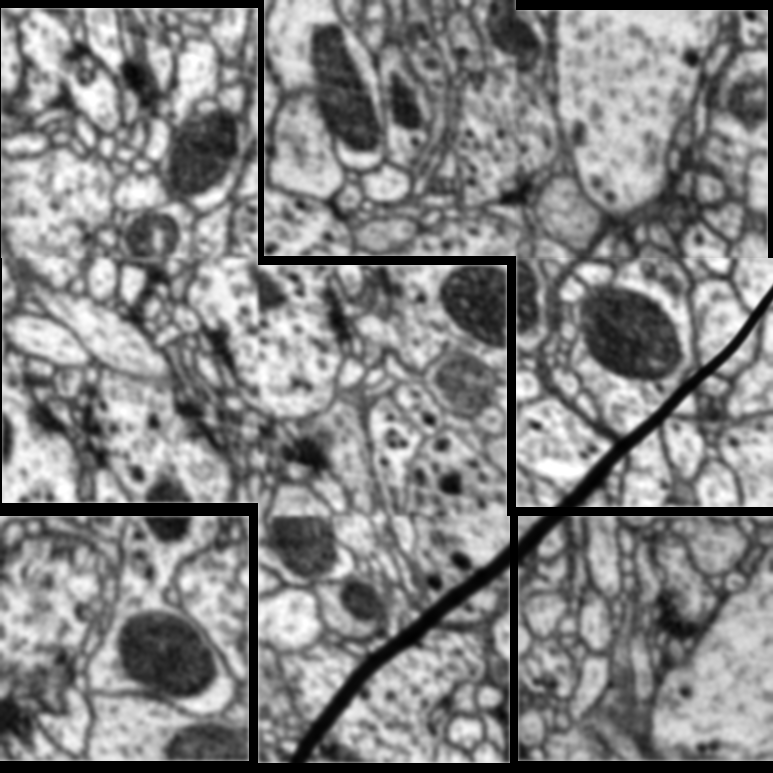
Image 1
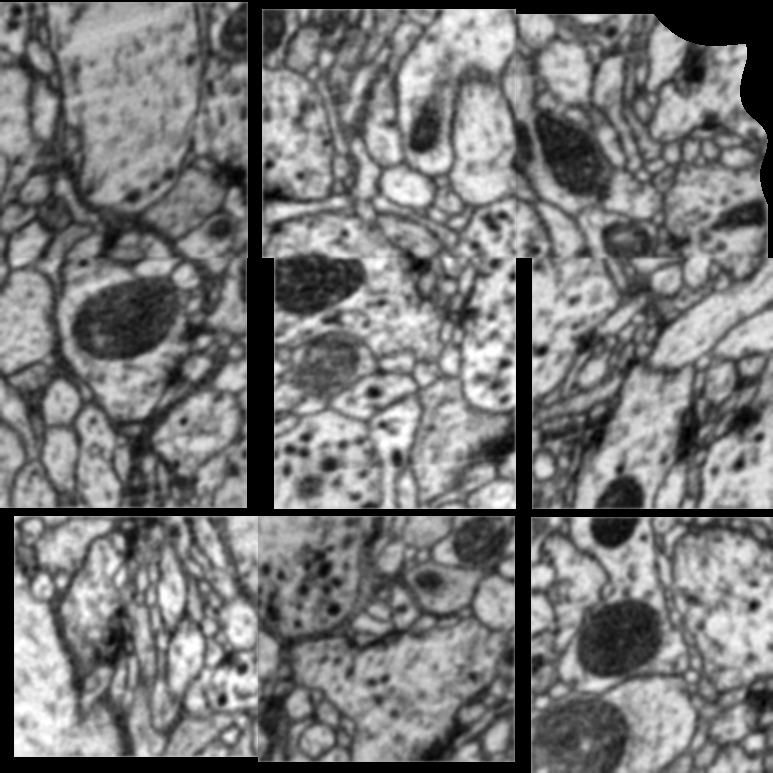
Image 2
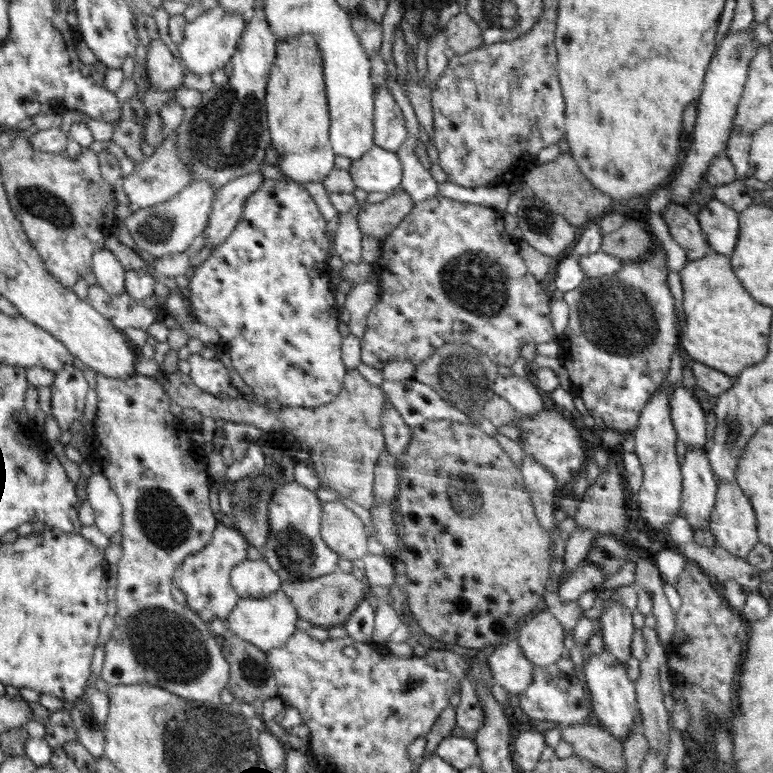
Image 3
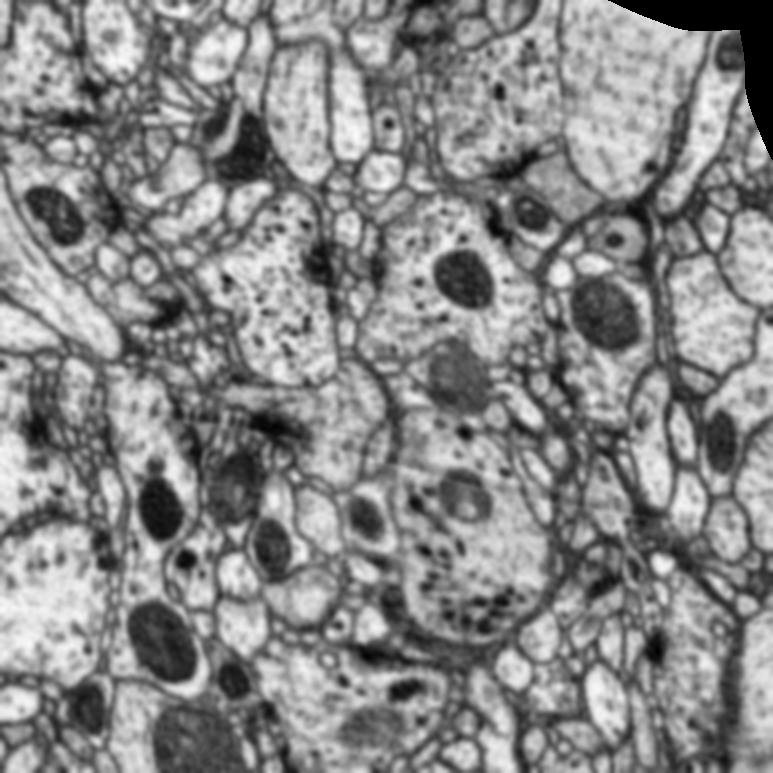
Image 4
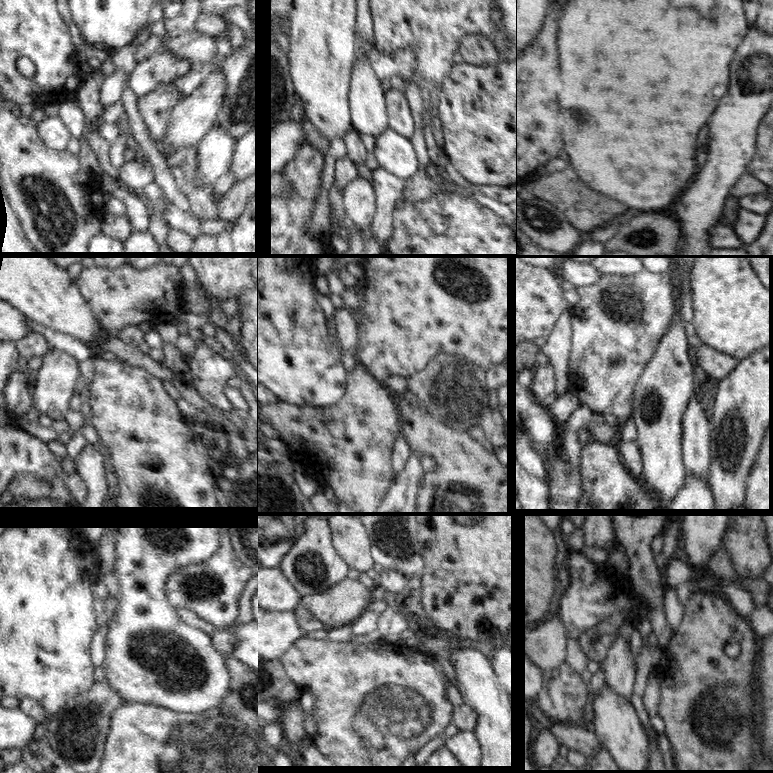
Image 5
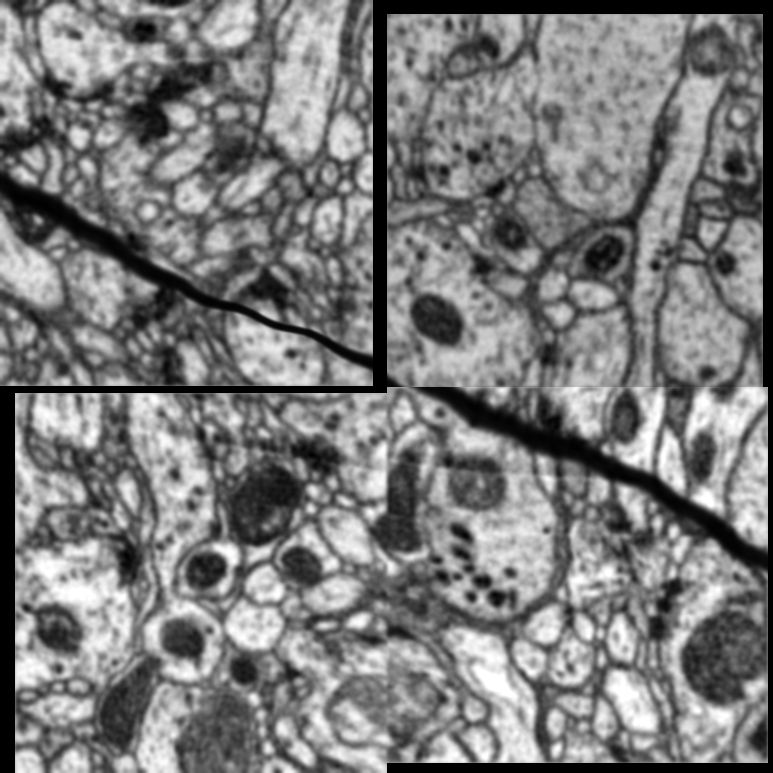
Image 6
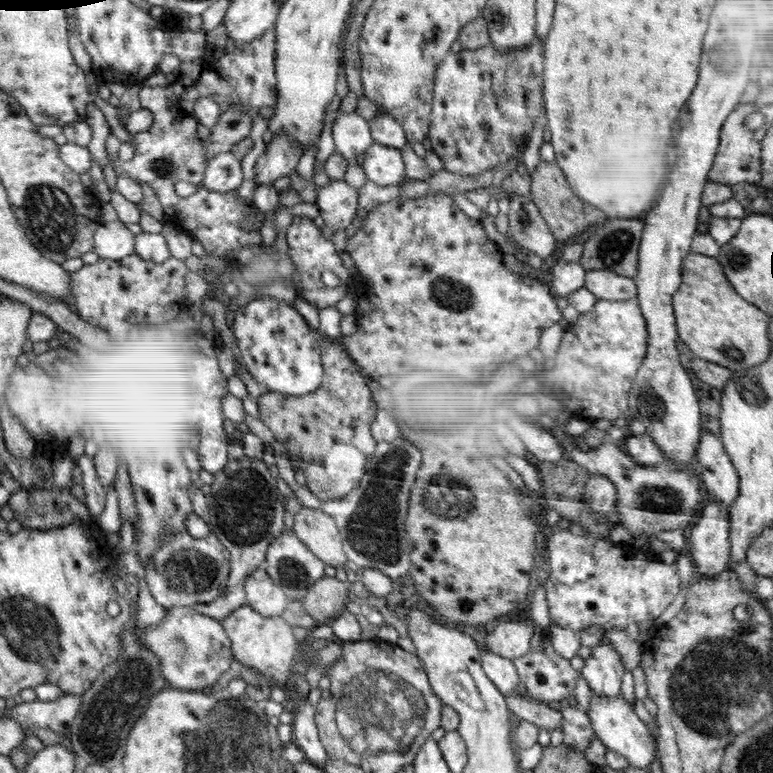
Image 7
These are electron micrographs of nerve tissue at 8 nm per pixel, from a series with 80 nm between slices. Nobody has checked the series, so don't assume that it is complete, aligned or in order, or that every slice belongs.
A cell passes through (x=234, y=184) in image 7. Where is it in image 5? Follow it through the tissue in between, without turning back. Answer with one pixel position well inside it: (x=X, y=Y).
(x=215, y=151)

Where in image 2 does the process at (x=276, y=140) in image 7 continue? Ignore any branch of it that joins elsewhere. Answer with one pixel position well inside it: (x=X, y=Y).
(x=570, y=246)

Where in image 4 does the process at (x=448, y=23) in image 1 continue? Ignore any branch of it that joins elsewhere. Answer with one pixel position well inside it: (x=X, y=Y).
(x=469, y=32)

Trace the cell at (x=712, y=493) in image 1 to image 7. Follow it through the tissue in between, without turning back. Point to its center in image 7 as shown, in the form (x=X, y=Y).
(x=763, y=554)

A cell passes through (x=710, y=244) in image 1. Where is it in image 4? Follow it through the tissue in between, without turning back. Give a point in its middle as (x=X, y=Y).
(x=712, y=224)

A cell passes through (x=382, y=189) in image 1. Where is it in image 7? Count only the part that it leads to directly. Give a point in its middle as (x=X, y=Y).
(x=383, y=166)

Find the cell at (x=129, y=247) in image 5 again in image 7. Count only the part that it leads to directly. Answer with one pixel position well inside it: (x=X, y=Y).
(x=151, y=248)

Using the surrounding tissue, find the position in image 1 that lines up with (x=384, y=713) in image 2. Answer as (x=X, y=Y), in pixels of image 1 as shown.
(x=391, y=712)

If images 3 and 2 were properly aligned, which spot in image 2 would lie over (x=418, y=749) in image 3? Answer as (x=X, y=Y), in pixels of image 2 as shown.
(x=353, y=737)

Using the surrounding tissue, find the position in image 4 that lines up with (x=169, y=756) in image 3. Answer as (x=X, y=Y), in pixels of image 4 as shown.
(x=162, y=756)

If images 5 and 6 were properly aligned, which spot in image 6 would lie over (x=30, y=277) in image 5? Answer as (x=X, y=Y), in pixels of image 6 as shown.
(x=14, y=264)

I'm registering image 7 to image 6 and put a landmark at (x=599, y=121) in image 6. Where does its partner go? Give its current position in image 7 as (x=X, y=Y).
(x=613, y=112)

